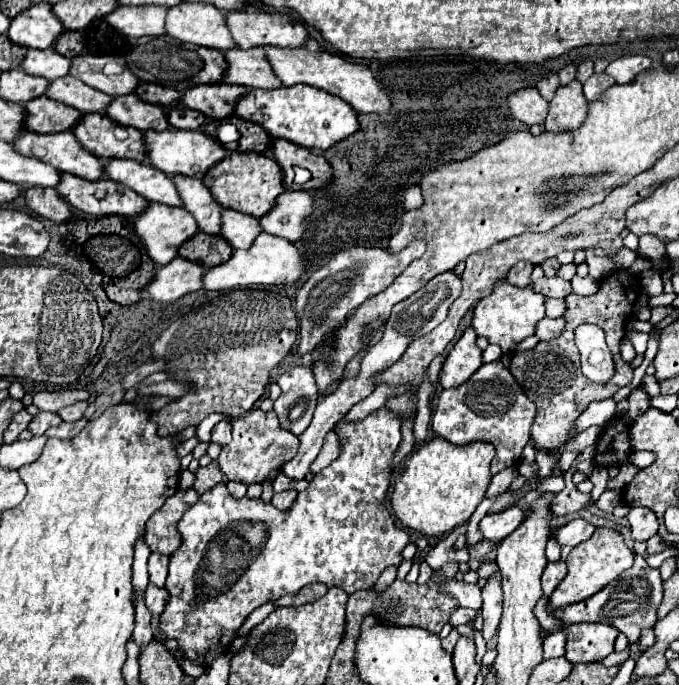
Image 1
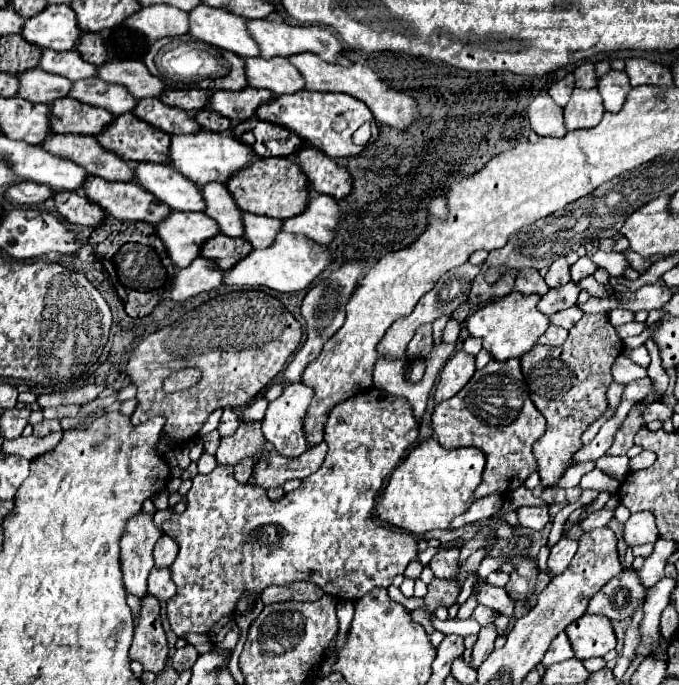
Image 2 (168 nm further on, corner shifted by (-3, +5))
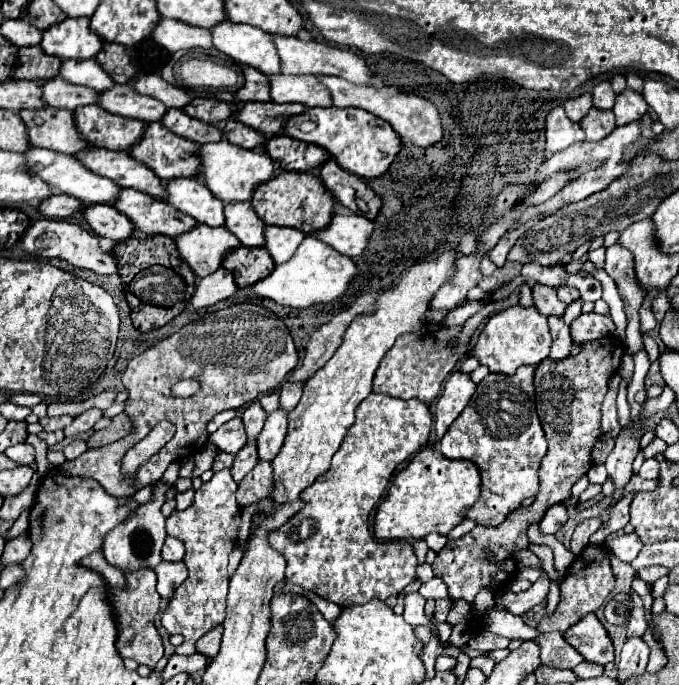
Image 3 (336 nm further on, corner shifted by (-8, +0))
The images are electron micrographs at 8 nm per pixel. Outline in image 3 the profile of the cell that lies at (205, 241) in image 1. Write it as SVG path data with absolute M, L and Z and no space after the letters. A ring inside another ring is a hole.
M241 246L227 254L223 268L233 272L239 288L245 288L267 278L267 274L271 274L271 268L275 268L275 262L265 248Z

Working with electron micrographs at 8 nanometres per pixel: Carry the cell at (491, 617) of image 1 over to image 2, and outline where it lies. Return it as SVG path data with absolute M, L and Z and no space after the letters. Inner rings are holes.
M494 623L484 625L484 627L480 629L478 641L476 641L476 645L472 647L472 663L474 663L474 667L480 667L482 661L492 653L492 649L494 649L494 639L496 639L496 637L498 637L498 633L496 633L496 625L494 625Z

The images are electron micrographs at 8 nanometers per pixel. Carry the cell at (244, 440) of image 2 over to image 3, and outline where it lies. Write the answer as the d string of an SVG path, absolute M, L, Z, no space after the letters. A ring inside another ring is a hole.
M219 452L217 456L215 456L215 462L213 462L213 472L219 472L219 470L223 470L223 468L231 468L231 464L233 464L233 454L227 454L227 452Z

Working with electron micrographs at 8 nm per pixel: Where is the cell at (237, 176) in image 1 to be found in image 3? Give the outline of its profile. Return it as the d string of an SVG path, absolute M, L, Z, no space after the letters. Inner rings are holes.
M283 172L273 180L269 180L267 184L261 184L255 190L255 196L251 198L251 204L257 216L265 224L297 228L303 234L311 234L327 228L335 210L335 202L337 200L331 196L331 192L323 188L323 182L319 180L319 176L311 172Z

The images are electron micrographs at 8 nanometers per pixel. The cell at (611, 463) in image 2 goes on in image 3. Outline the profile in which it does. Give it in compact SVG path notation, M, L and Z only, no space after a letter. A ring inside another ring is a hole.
M595 464L595 466L591 466L591 470L587 472L587 478L589 478L589 484L605 484L605 480L607 480L607 472L605 472L603 464Z

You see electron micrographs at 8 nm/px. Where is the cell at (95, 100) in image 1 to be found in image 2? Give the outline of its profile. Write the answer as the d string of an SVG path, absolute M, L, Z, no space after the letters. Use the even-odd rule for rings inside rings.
M98 77L74 81L70 87L70 97L94 107L106 107L106 111L110 111L112 115L128 113L136 105L136 99L128 93L126 87L104 83Z

